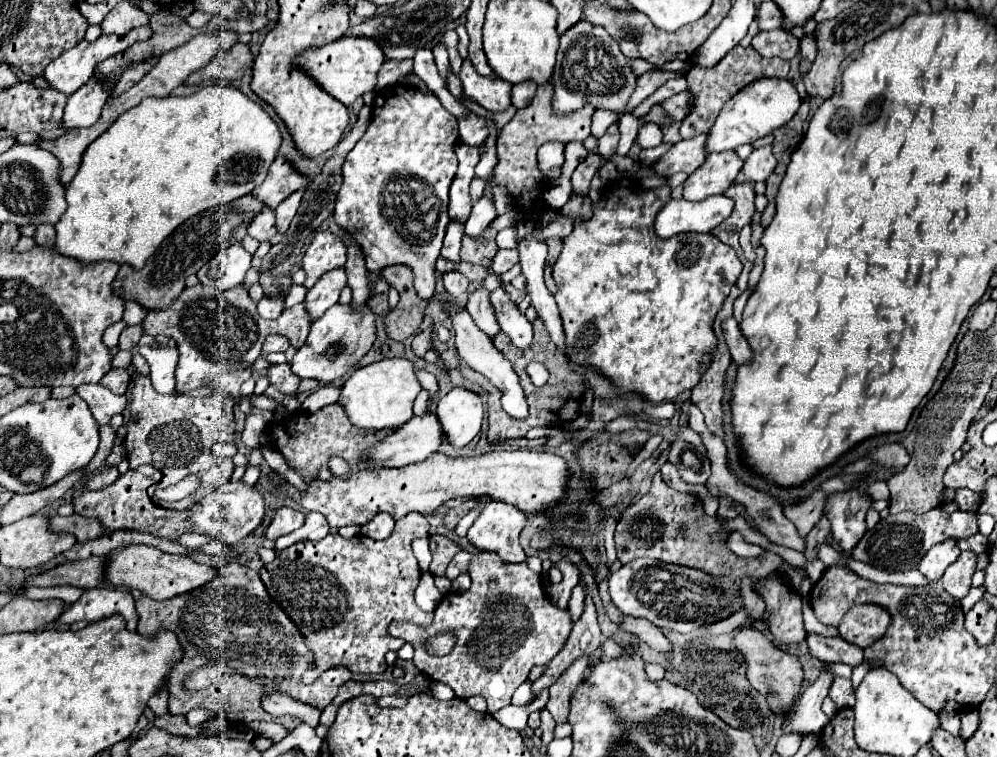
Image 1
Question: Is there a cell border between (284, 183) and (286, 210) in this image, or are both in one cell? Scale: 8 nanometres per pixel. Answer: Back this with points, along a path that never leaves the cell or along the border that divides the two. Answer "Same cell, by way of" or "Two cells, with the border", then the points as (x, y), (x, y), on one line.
Two cells, with the border (274, 210), (279, 206), (279, 203), (282, 203), (285, 199), (287, 199), (287, 197), (289, 197), (291, 193), (294, 193), (299, 189), (305, 188)

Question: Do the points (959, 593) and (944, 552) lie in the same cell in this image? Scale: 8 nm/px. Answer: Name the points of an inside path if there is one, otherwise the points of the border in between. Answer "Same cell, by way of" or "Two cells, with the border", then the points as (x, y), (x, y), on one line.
Two cells, with the border (938, 583), (943, 573), (949, 568), (949, 565), (954, 563), (962, 552)

